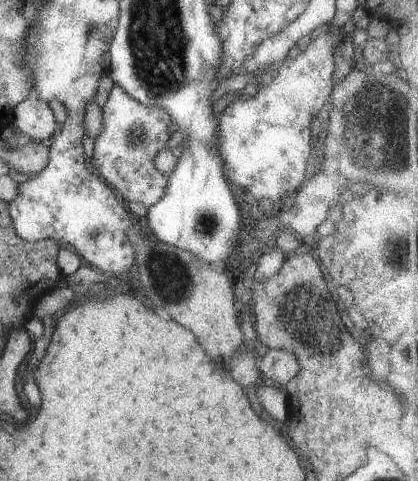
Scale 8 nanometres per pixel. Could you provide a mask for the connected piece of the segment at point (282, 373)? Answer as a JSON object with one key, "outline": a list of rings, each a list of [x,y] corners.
{"outline":[[[270,350],[258,360],[259,372],[284,388],[300,370],[297,358],[285,350]]]}

